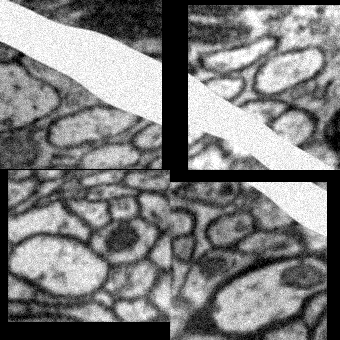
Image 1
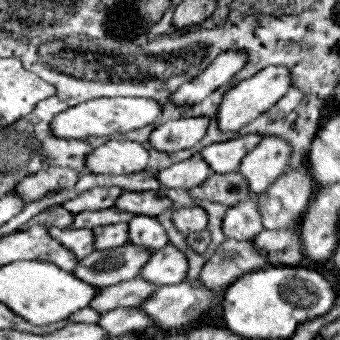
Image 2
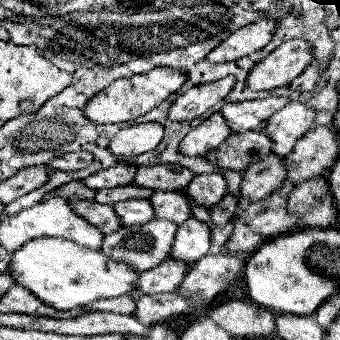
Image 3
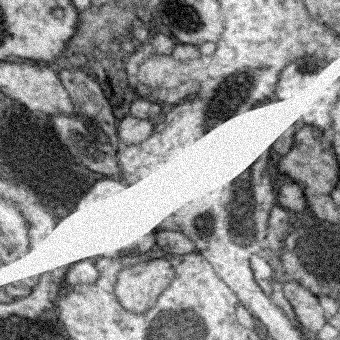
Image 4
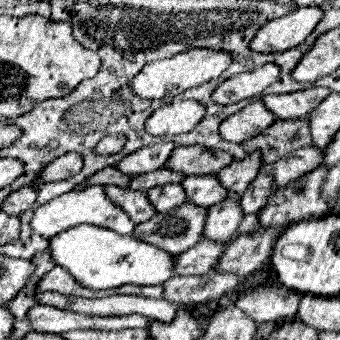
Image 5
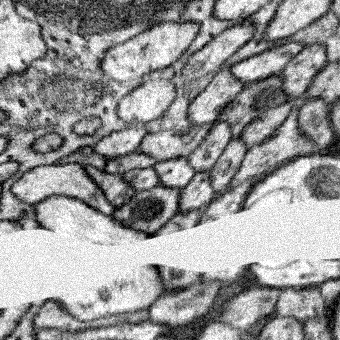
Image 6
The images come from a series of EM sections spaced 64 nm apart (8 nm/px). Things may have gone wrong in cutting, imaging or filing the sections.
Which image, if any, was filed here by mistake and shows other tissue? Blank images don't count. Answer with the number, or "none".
4

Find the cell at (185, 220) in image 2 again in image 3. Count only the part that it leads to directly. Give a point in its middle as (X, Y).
(205, 191)

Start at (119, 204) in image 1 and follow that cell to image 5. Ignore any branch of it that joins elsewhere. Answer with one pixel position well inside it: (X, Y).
(165, 198)

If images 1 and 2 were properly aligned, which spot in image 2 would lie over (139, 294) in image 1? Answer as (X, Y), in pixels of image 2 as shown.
(119, 307)

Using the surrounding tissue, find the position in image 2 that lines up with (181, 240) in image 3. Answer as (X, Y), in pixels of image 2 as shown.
(161, 259)

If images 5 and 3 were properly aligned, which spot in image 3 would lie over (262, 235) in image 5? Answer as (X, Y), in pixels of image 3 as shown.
(239, 247)

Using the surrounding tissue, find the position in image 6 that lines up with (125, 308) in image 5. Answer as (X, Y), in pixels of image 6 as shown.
(105, 339)

